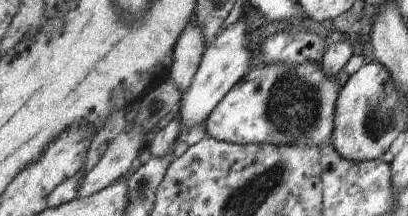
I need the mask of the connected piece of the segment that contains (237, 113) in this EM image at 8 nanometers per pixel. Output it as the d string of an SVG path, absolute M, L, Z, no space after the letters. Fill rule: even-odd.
M315 62L253 66L209 114L205 122L207 135L237 145L317 146L321 149L331 143L342 83L343 77L323 72L323 66Z

